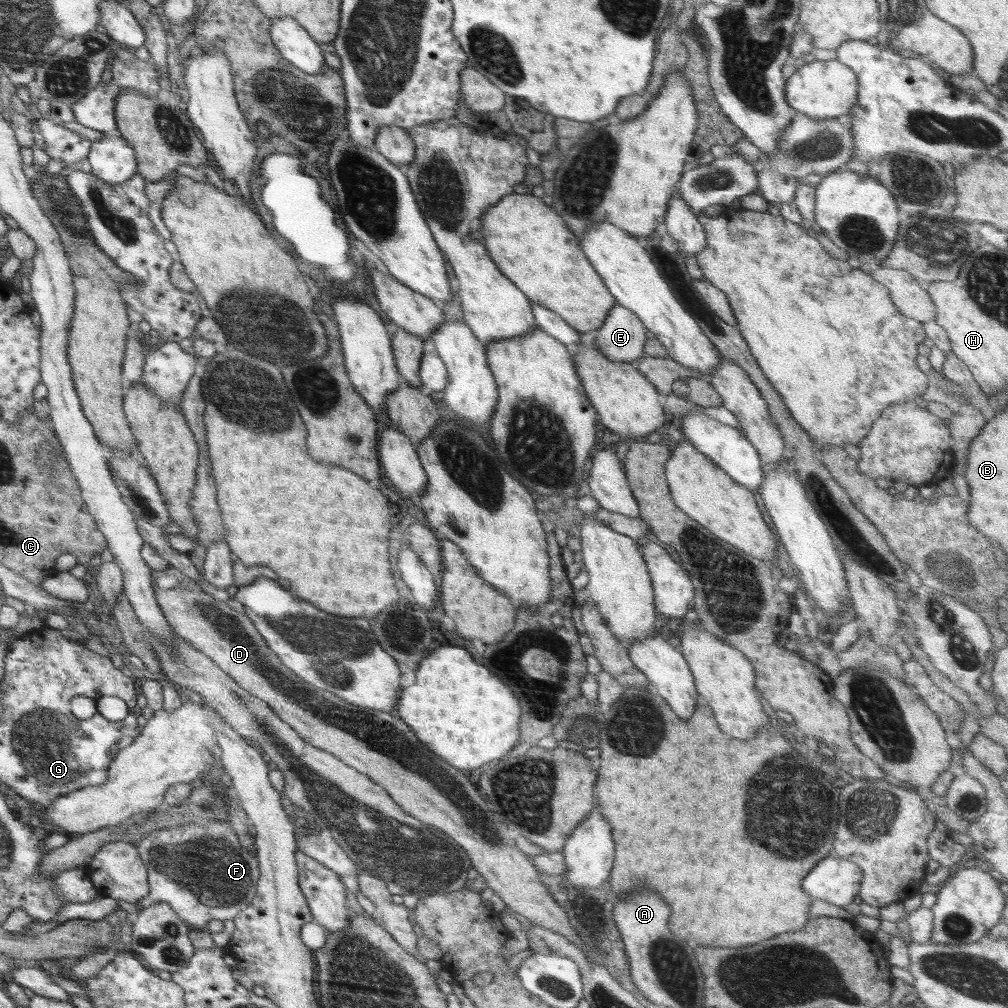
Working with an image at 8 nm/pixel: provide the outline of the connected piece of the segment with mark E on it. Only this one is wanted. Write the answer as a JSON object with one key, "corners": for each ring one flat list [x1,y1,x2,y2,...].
{"corners":[[614,305,597,331,594,345,609,361,633,364,644,355,647,328,625,306]]}

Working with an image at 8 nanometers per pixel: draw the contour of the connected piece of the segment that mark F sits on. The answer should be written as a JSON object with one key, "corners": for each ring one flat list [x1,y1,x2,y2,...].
{"corners":[[227,822,212,824,185,824,184,826,168,826,164,830,151,832,135,844,144,864,147,865,147,881,149,893,139,900,139,908,148,908,158,903,168,903,178,917,190,928,205,929,210,921,234,920,254,898,259,879,257,858,244,848]]}

